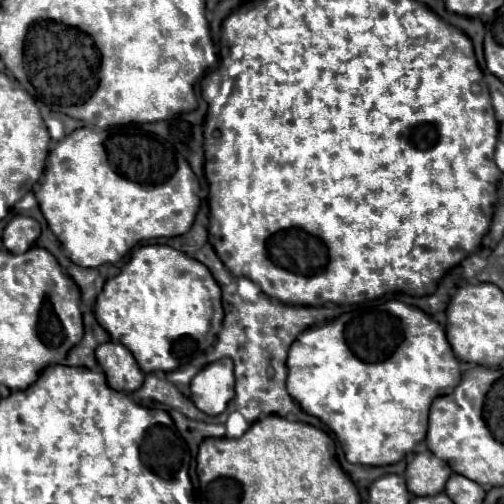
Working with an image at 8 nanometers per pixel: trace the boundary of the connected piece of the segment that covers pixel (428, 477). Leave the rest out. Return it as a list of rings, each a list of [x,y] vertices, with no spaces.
[[[431,451],[417,453],[415,459],[407,463],[407,471],[405,471],[407,487],[413,495],[441,493],[449,475],[451,475],[451,467],[443,459],[435,457]]]

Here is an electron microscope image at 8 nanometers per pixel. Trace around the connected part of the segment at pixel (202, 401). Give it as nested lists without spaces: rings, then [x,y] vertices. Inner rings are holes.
[[[219,359],[201,369],[191,381],[191,401],[207,415],[219,415],[235,395],[233,361]]]

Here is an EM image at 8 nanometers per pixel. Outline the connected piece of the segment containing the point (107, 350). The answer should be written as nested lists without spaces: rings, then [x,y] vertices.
[[[113,341],[101,343],[95,351],[95,357],[99,367],[107,375],[107,383],[111,389],[121,393],[131,393],[141,387],[143,373],[135,363],[131,351],[127,351],[127,347],[123,347],[121,343]]]

